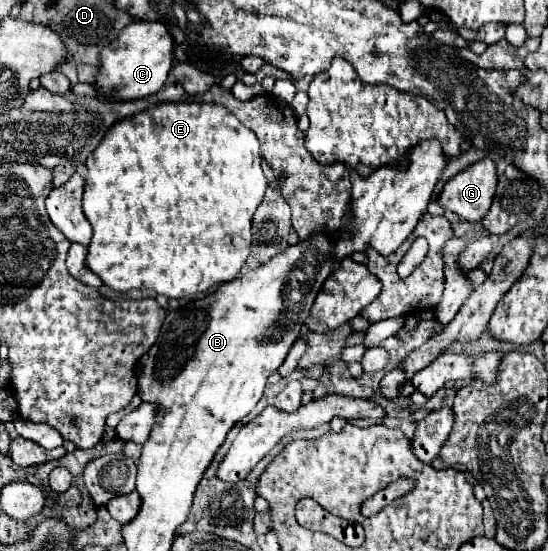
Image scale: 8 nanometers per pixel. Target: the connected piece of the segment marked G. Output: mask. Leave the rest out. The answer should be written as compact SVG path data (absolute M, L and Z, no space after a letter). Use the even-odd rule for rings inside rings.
M490 157L454 175L442 189L438 203L464 221L482 221L496 193L496 165Z

